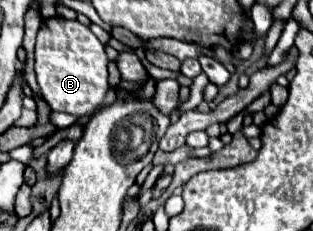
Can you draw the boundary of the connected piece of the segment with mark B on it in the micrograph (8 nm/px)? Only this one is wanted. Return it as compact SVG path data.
M61 16L41 22L35 44L35 72L43 98L53 112L69 112L77 116L93 114L109 90L107 64L109 58L105 54L105 46L89 30L89 26Z

